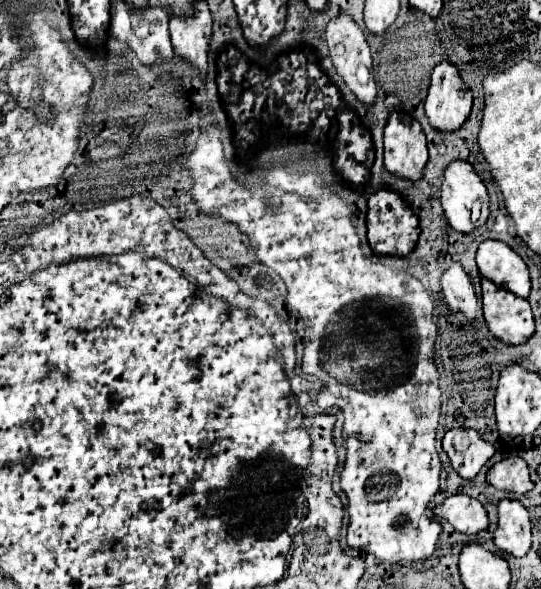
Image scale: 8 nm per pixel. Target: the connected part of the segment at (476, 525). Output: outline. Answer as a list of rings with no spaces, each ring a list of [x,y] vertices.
[[[454,494],[446,498],[442,504],[434,508],[434,514],[438,518],[448,520],[454,526],[454,530],[468,536],[474,536],[488,528],[484,506],[476,498],[466,494]]]

